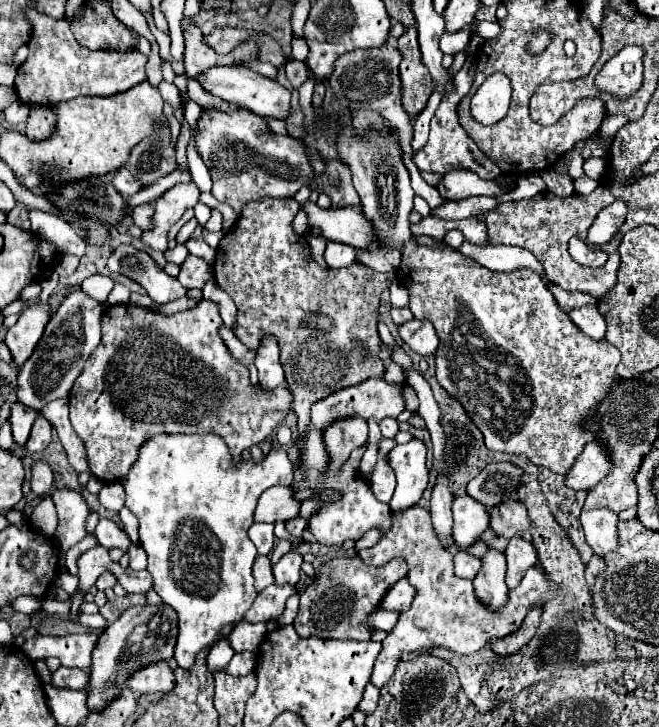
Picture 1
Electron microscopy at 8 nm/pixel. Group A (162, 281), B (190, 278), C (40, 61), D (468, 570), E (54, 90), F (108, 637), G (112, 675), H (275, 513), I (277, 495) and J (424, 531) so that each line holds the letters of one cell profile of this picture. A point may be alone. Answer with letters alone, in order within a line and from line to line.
A
B
C E
D
F G
H I
J

